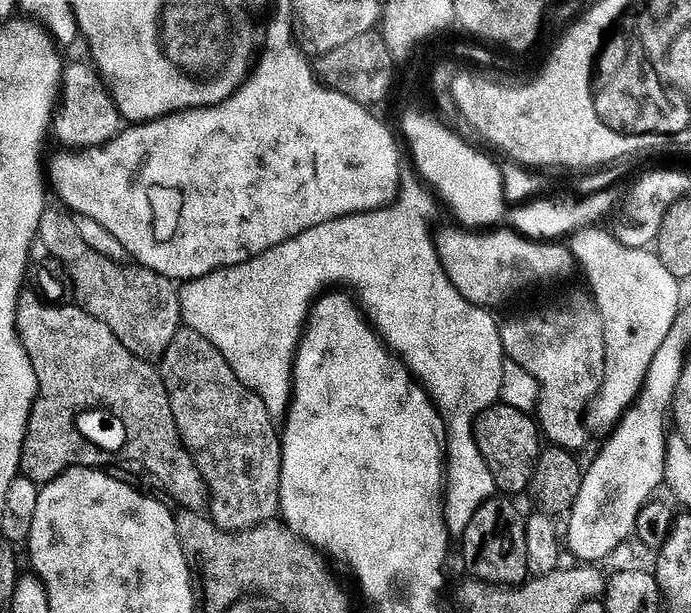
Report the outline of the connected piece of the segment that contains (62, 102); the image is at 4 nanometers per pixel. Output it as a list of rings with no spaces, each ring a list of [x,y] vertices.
[[[75,67],[64,71],[62,95],[58,100],[58,115],[54,120],[54,136],[68,150],[100,149],[110,143],[122,131],[122,117],[116,109],[109,85],[96,70]]]

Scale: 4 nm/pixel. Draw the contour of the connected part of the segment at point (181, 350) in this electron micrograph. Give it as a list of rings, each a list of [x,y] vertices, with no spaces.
[[[191,330],[176,333],[158,368],[184,448],[208,484],[211,523],[221,532],[236,533],[277,519],[282,440],[260,397],[240,383],[227,358],[206,337]]]

